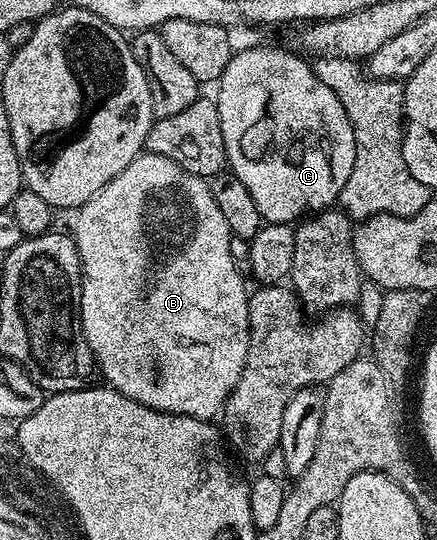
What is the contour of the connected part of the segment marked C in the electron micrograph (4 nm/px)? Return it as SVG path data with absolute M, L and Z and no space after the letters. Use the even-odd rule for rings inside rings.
M255 45L252 49L243 49L232 52L229 59L229 67L225 67L225 71L219 77L217 88L219 88L219 97L217 96L217 104L219 107L219 118L221 119L221 135L225 139L225 151L227 152L227 164L230 172L237 175L237 179L241 179L241 183L245 183L245 187L249 187L249 195L253 195L253 203L257 203L257 211L263 216L264 222L288 222L295 223L304 215L314 214L316 211L322 211L328 207L334 206L339 199L339 192L345 187L345 183L349 179L349 175L353 171L353 159L355 158L355 140L353 139L353 127L349 123L349 115L345 115L345 107L341 107L341 99L337 99L337 95L333 95L333 91L329 91L329 87L325 87L325 83L321 83L321 79L317 79L314 68L310 64L307 65L302 61L304 58L298 52L290 53L287 49L270 49L267 45Z

